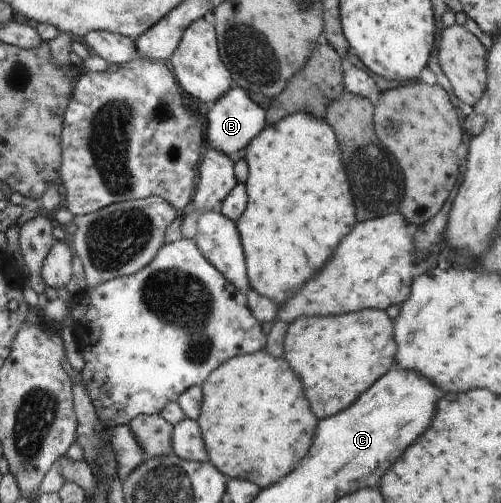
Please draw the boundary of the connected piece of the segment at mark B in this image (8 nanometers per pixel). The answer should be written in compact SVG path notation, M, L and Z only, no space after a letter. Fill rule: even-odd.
M237 85L230 89L225 97L216 101L209 113L205 113L205 115L207 115L205 119L208 123L207 139L209 145L228 156L245 149L249 145L249 141L253 141L260 135L263 127L266 127L265 121L267 121L265 111L259 105L255 105L249 99L249 95L243 91L243 88Z

